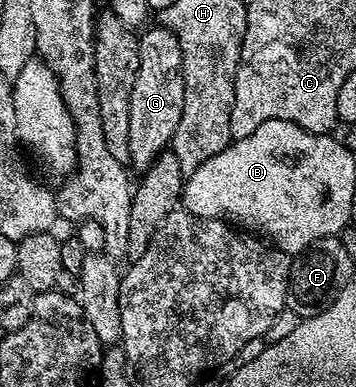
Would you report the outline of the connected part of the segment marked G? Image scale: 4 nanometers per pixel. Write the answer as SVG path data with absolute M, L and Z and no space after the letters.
M145 28L139 34L138 79L134 79L134 92L130 95L130 159L127 164L137 171L148 169L150 163L154 163L154 159L158 159L158 155L171 146L172 136L174 131L178 131L178 119L182 119L184 106L184 72L180 69L182 47L178 47L178 39L169 29L155 28Z

